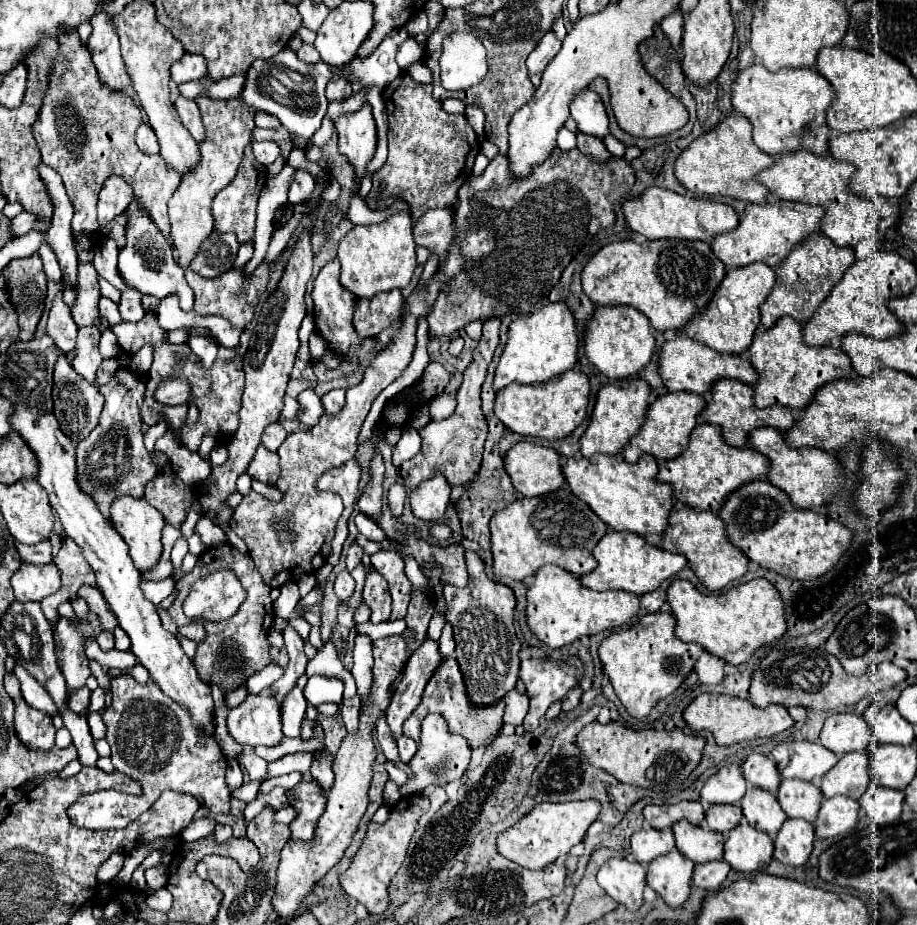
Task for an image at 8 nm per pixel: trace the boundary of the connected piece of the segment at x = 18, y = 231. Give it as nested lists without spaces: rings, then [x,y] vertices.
[[[21,212],[21,214],[15,216],[13,222],[11,222],[11,232],[13,232],[13,236],[21,236],[21,234],[25,234],[25,232],[31,232],[31,230],[35,228],[35,222],[39,222],[39,220],[35,218],[35,214]]]

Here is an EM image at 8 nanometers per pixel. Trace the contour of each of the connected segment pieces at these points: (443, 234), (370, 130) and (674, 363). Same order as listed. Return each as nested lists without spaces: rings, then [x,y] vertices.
[[[433,208],[425,212],[415,228],[413,228],[415,244],[425,246],[429,250],[435,250],[439,254],[439,262],[449,250],[449,244],[453,242],[453,210],[451,208]]]
[[[365,104],[361,110],[357,110],[353,114],[339,116],[337,118],[337,132],[339,132],[339,152],[349,160],[349,164],[355,168],[355,174],[357,174],[357,190],[355,190],[355,194],[357,194],[359,186],[361,186],[361,180],[367,172],[367,164],[371,162],[371,158],[375,154],[375,148],[377,148],[377,126],[375,126],[371,106]]]
[[[681,334],[673,340],[667,340],[663,344],[663,348],[659,350],[659,370],[661,370],[661,378],[669,392],[689,390],[689,392],[697,392],[701,396],[711,394],[713,384],[723,378],[735,378],[749,386],[753,386],[757,382],[755,368],[751,366],[749,360],[743,360],[741,356],[735,356],[735,354],[721,354],[717,350],[707,348],[703,342],[695,342]]]

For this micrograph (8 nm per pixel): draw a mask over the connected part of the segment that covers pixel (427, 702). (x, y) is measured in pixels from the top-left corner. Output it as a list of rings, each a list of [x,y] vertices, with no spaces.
[[[443,658],[443,662],[439,664],[439,668],[435,670],[435,674],[431,676],[425,692],[423,692],[423,700],[421,704],[415,708],[415,712],[409,716],[409,720],[403,724],[403,732],[405,736],[413,738],[415,742],[419,742],[419,734],[421,734],[421,722],[427,714],[437,712],[445,718],[447,728],[451,734],[461,734],[469,740],[469,746],[475,750],[479,746],[489,746],[497,736],[499,730],[503,728],[503,714],[505,714],[505,702],[499,700],[491,706],[475,706],[469,700],[467,694],[467,686],[463,682],[463,674],[459,670],[459,664],[455,658]]]

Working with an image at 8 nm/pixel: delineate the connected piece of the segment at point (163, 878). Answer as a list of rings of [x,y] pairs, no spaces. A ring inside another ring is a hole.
[[[157,866],[157,868],[149,868],[145,872],[145,878],[147,878],[147,886],[151,890],[159,890],[167,884],[167,866]]]

